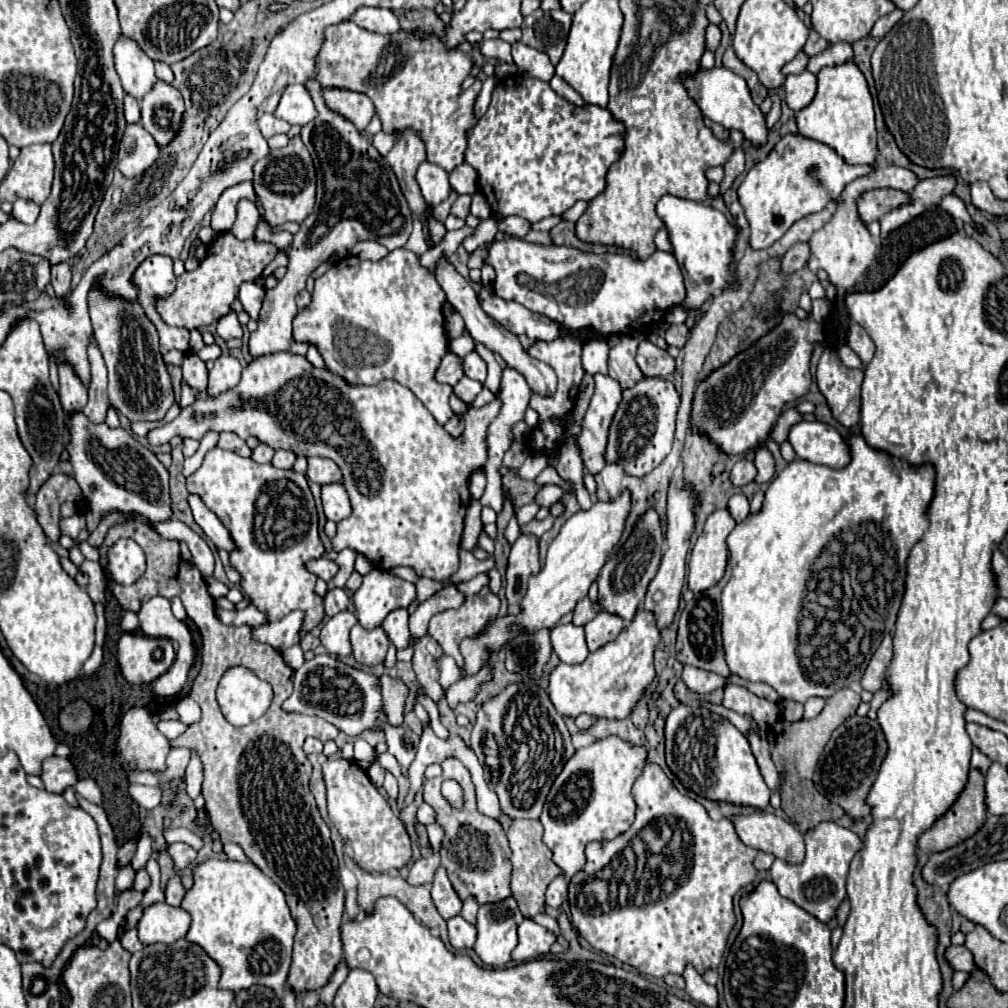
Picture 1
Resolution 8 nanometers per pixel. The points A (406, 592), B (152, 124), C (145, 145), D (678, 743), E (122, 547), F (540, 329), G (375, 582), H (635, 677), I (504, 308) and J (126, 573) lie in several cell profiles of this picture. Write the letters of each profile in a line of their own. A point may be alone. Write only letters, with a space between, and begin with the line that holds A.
A G
B
C
D
E J
F I
H

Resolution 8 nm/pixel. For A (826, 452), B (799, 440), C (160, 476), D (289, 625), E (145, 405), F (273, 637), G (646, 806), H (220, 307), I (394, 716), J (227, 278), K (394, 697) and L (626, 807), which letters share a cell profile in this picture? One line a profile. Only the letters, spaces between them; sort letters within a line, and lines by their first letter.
A B
C
D F
E
G
H J
I K
L

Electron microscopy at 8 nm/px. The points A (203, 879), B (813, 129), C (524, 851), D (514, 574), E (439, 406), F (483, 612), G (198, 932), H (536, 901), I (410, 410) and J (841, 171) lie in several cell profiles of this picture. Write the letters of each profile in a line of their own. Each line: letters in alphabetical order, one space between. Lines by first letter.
A G
B
C H
D
E
F
I
J

